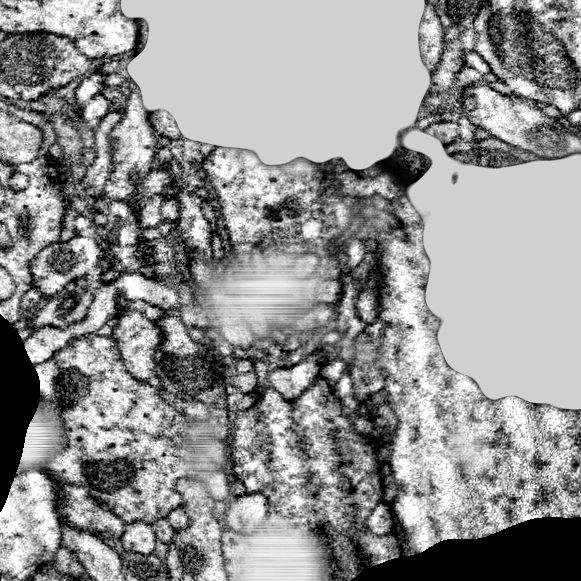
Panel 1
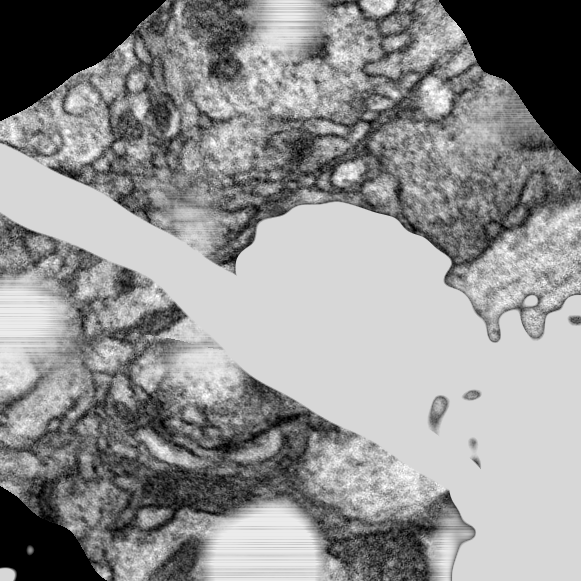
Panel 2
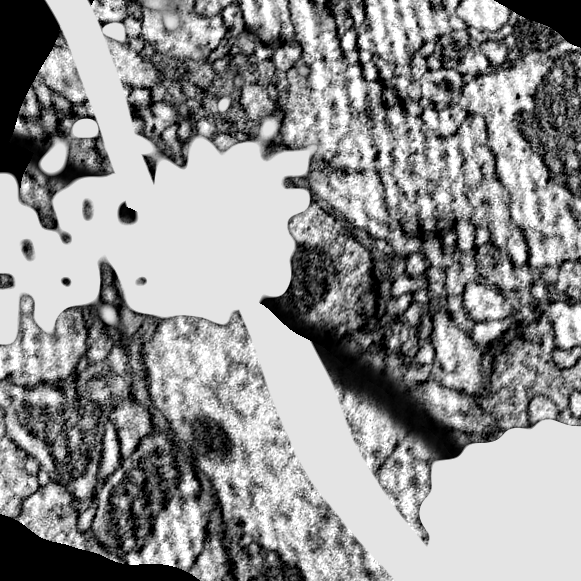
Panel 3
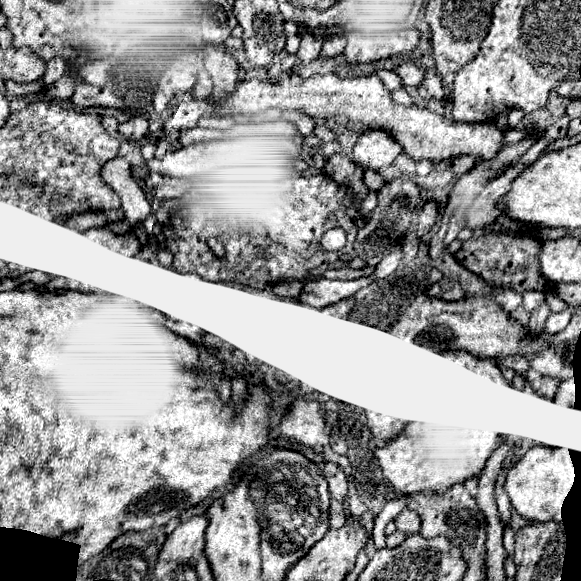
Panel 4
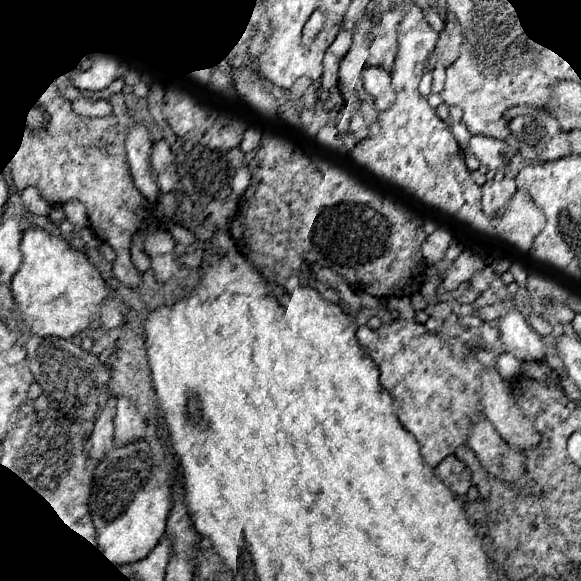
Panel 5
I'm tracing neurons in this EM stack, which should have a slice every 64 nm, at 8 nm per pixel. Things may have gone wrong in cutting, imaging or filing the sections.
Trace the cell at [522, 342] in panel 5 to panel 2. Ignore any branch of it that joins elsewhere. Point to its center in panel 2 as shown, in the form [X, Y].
[349, 173]

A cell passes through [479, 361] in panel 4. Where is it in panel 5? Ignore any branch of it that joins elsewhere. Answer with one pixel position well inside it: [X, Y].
[58, 292]

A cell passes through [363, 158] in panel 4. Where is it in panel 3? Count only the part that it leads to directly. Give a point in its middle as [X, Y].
[254, 101]

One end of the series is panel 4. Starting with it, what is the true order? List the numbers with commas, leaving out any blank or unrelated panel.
4, 1, 2, 3, 5

